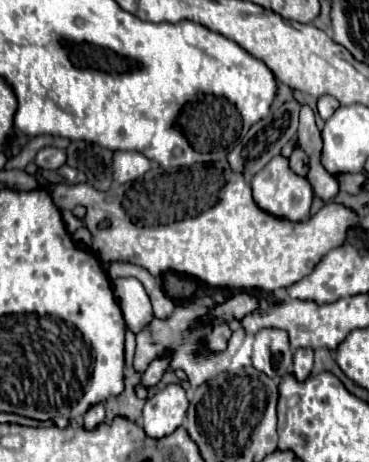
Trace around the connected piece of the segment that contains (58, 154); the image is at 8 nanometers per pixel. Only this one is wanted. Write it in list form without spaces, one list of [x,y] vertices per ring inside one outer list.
[[[43,147],[43,149],[39,149],[39,153],[35,155],[35,163],[37,163],[37,167],[41,167],[41,169],[59,171],[59,169],[67,163],[65,149],[57,149],[57,147]]]

